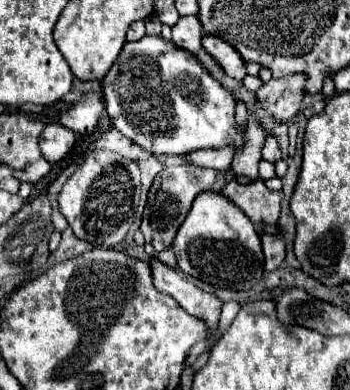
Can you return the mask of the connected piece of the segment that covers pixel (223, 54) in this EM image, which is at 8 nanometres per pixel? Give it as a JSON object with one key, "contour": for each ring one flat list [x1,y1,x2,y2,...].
{"contour":[[203,37,203,49,221,65,221,69,225,71,225,75,241,81,247,71,245,71,245,63,241,61,241,55,225,41,217,39,217,37]]}

